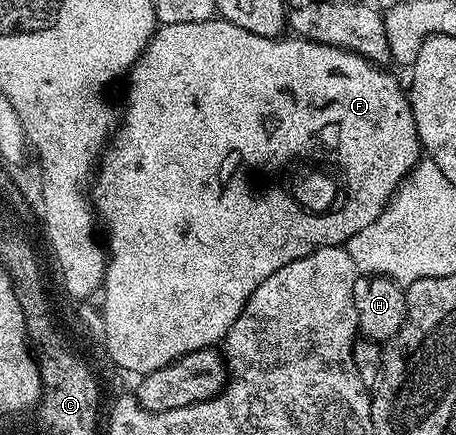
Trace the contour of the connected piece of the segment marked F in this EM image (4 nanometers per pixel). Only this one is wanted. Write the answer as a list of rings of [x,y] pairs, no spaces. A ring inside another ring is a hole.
[[[216,17],[209,21],[185,21],[181,25],[159,25],[156,26],[155,32],[151,35],[151,40],[148,41],[146,49],[143,50],[143,54],[131,66],[129,78],[126,80],[126,83],[127,108],[124,109],[123,115],[121,111],[121,122],[106,144],[105,150],[102,152],[101,160],[97,165],[97,174],[94,176],[93,186],[90,188],[89,195],[93,200],[93,210],[98,222],[101,224],[102,230],[103,227],[107,230],[105,247],[109,252],[106,278],[104,278],[101,288],[101,296],[103,295],[103,303],[101,302],[101,314],[103,317],[101,338],[107,342],[107,351],[115,358],[116,365],[124,367],[127,371],[146,373],[161,369],[162,366],[169,365],[175,359],[181,358],[182,355],[188,354],[190,351],[210,348],[212,345],[218,344],[218,339],[227,330],[232,330],[235,327],[235,319],[241,317],[241,313],[247,304],[247,298],[254,293],[257,285],[261,285],[261,281],[265,281],[273,273],[277,273],[277,269],[285,269],[285,265],[289,265],[289,261],[297,261],[317,249],[341,247],[350,244],[354,235],[361,233],[361,229],[365,229],[365,225],[373,225],[373,221],[377,221],[377,217],[386,209],[387,202],[391,200],[395,190],[403,182],[403,178],[415,168],[415,164],[421,158],[417,125],[413,121],[411,100],[408,92],[405,90],[404,84],[402,87],[387,72],[387,69],[384,69],[382,66],[371,63],[367,59],[362,59],[357,53],[346,51],[333,45],[321,45],[320,43],[314,43],[313,41],[298,37],[280,37],[278,39],[257,37],[257,33],[249,33],[249,29],[241,29],[241,25],[233,25],[229,20],[222,17]]]

